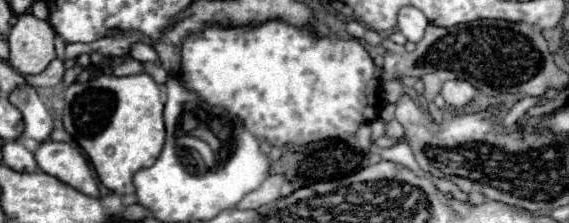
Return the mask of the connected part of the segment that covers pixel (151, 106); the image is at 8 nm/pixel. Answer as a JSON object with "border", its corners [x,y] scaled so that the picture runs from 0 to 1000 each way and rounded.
{"border":[[[179,332],[151,377],[123,377],[112,430],[112,574],[155,691],[176,816],[204,870],[236,870],[236,780],[271,735],[288,655],[288,457],[278,377],[260,332],[221,350]]]}

